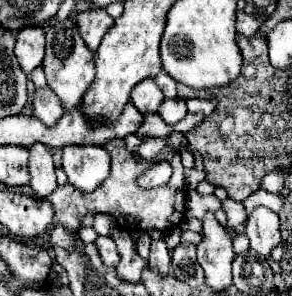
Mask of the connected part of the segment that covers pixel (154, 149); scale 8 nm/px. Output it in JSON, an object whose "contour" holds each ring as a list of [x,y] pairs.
{"contour":[[[143,137],[141,139],[141,147],[139,147],[139,155],[143,157],[143,159],[147,159],[147,161],[153,161],[155,159],[155,155],[163,149],[163,147],[167,147],[171,143],[171,139],[155,139],[155,137]]]}

